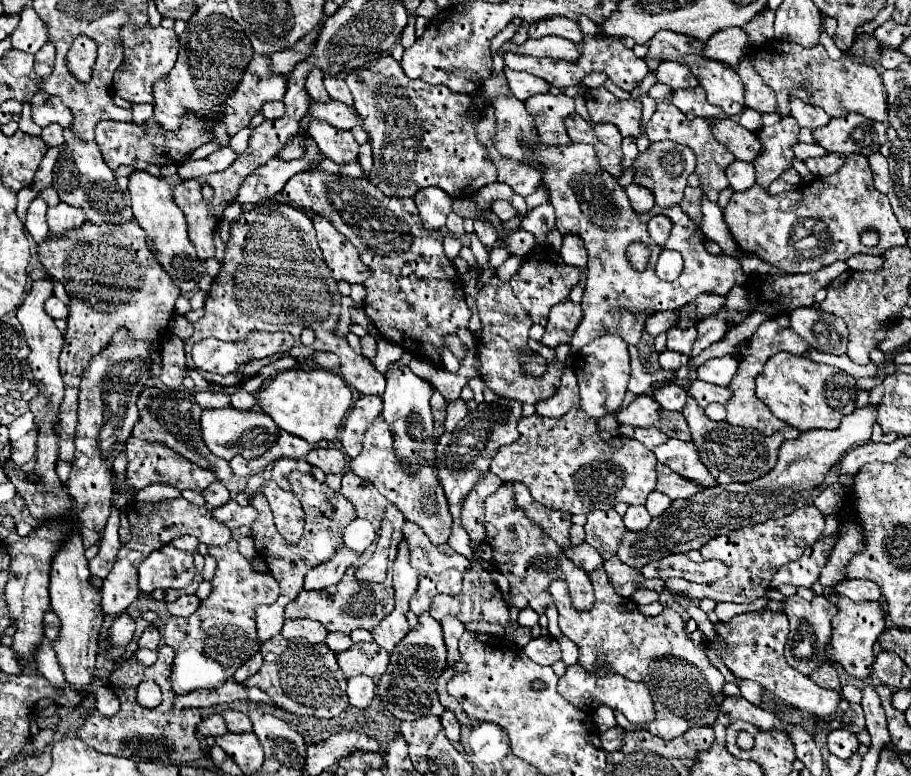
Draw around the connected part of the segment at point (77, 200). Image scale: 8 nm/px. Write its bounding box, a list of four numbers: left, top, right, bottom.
[53,129,133,223]

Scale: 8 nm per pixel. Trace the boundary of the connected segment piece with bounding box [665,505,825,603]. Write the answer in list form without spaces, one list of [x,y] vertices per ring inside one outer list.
[[[805,505],[781,519],[767,519],[765,523],[753,527],[735,529],[727,535],[711,539],[709,543],[705,543],[705,547],[699,549],[705,559],[719,559],[731,569],[731,573],[727,573],[725,579],[713,581],[709,585],[697,585],[683,579],[669,579],[665,581],[667,591],[687,595],[691,601],[711,597],[715,601],[751,603],[769,591],[769,583],[773,575],[779,571],[779,567],[789,561],[797,561],[803,555],[805,547],[813,545],[819,539],[823,529],[825,529],[825,517],[813,505]]]

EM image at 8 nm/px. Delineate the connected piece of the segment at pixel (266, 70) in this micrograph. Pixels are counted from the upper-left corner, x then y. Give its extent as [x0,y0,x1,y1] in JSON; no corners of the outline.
[219,53,287,137]

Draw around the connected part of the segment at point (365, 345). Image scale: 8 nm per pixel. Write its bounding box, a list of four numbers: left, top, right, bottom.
[360,334,377,360]

